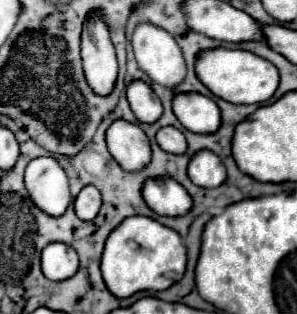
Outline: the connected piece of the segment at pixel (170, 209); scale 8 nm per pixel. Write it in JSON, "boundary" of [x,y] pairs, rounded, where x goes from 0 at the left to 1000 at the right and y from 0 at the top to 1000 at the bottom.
{"boundary":[[[502,567],[481,586],[481,637],[542,688],[609,688],[636,675],[636,618],[582,567]]]}

